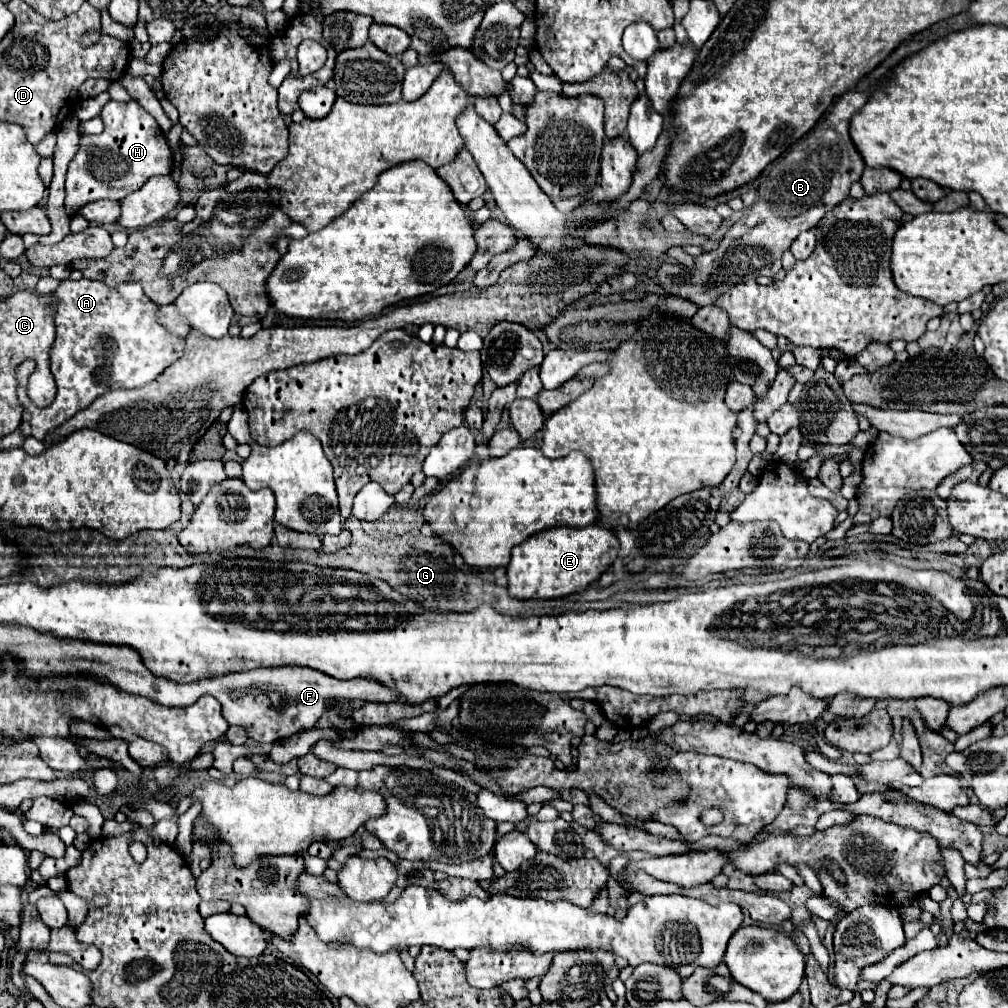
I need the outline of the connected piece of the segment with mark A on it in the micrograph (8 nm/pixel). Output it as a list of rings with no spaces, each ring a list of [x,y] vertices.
[[[62,280],[56,294],[56,338],[50,348],[50,366],[54,366],[52,373],[56,382],[56,398],[50,406],[38,408],[26,392],[28,378],[34,372],[36,364],[34,362],[24,362],[18,368],[18,398],[22,406],[32,414],[30,426],[32,426],[32,436],[40,442],[46,440],[50,432],[54,432],[60,424],[70,420],[76,412],[88,408],[98,396],[116,390],[116,388],[140,388],[152,380],[156,380],[166,366],[182,358],[184,354],[184,338],[168,332],[156,318],[158,304],[154,304],[142,290],[138,282],[124,282],[118,284],[116,288],[106,286],[104,282],[94,282],[94,280]]]

